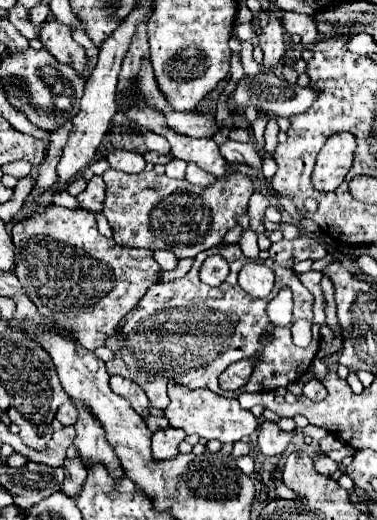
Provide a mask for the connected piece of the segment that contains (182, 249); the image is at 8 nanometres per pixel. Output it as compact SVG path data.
M110 168L102 178L106 182L102 214L112 226L114 242L128 248L170 250L180 260L188 256L194 258L198 252L218 246L224 234L236 226L236 216L246 214L248 200L254 192L252 180L238 172L208 188L194 186L186 180L158 176L152 170L142 170L140 174L130 176Z

